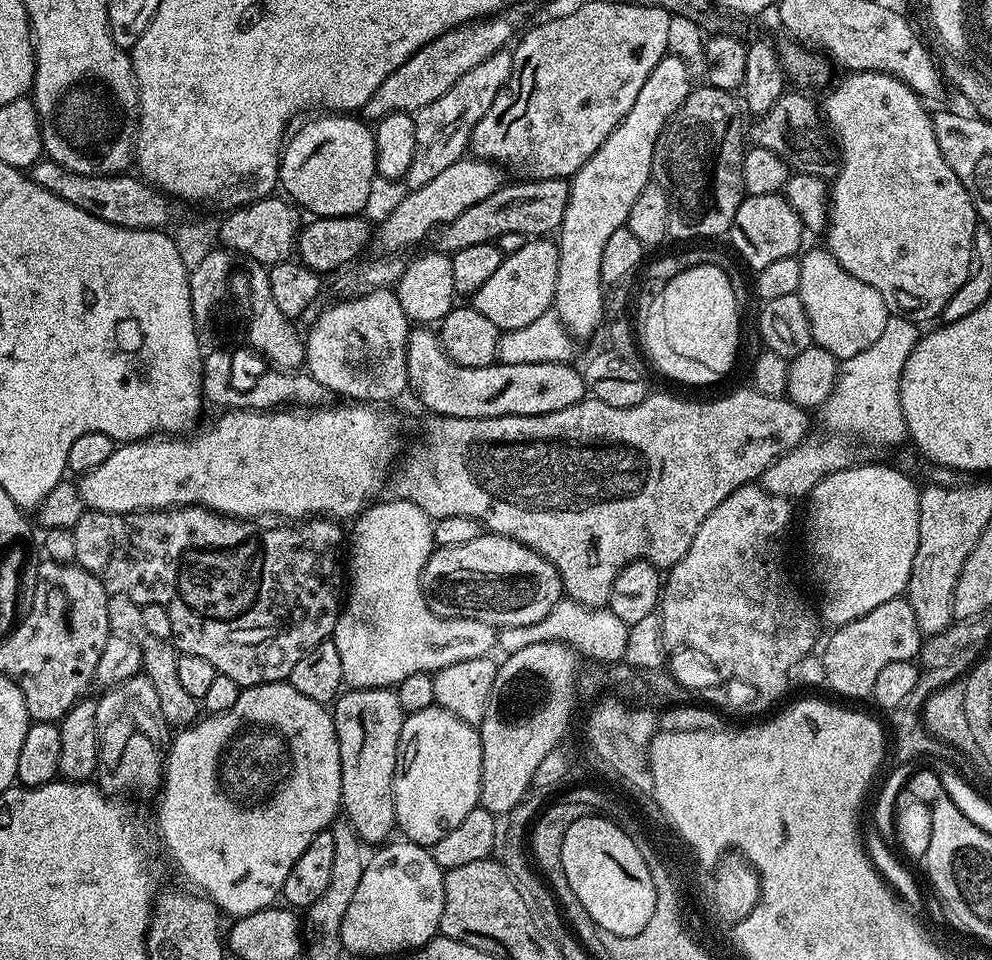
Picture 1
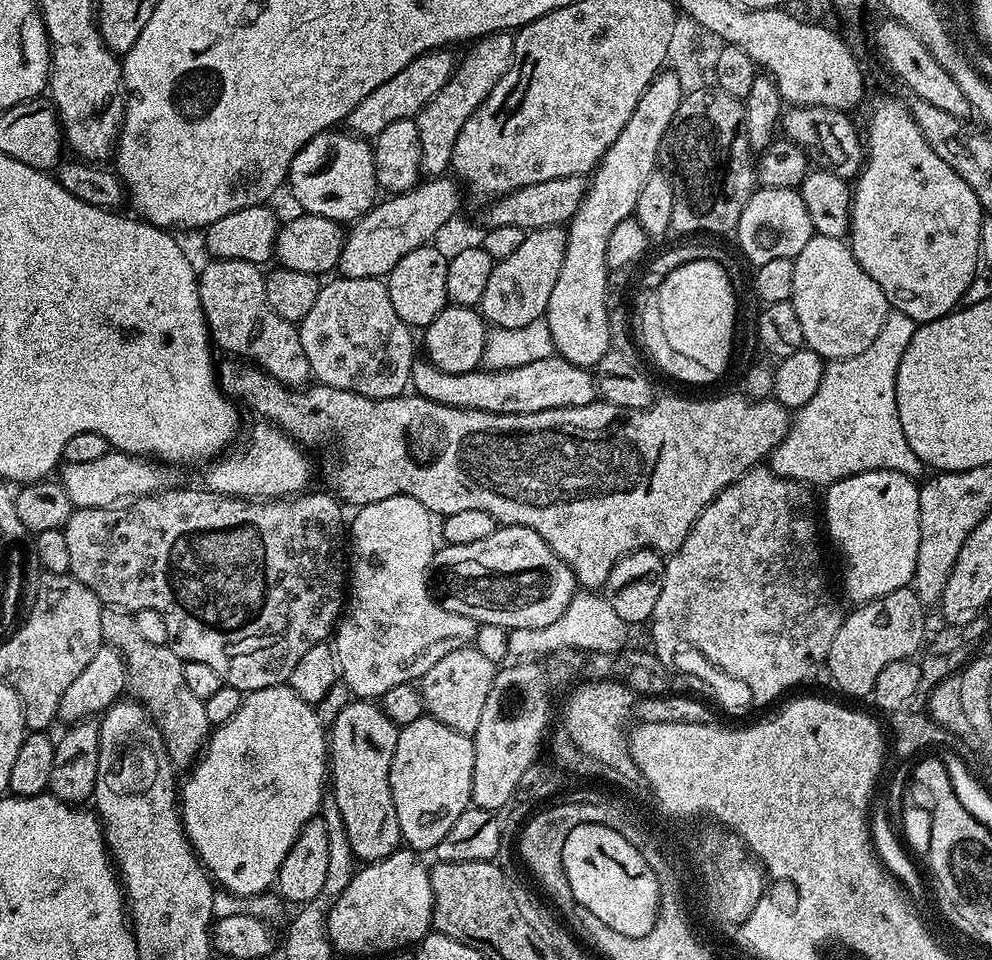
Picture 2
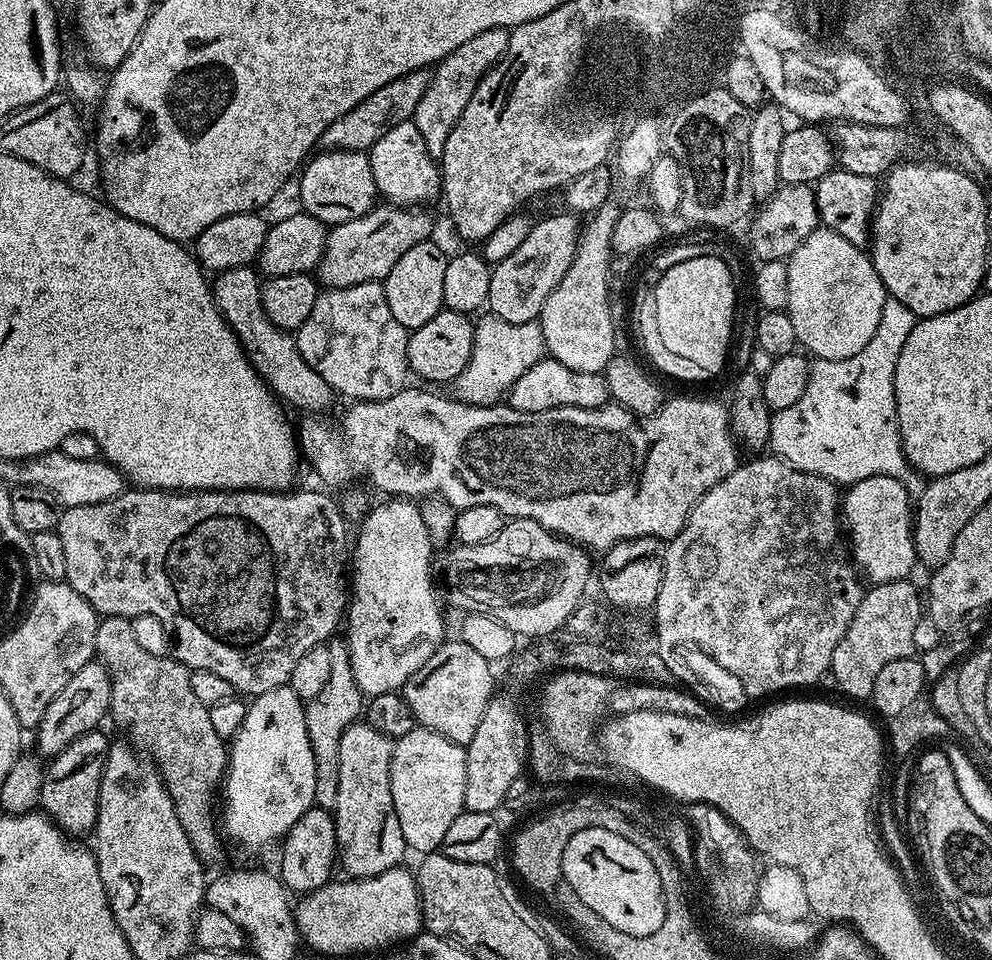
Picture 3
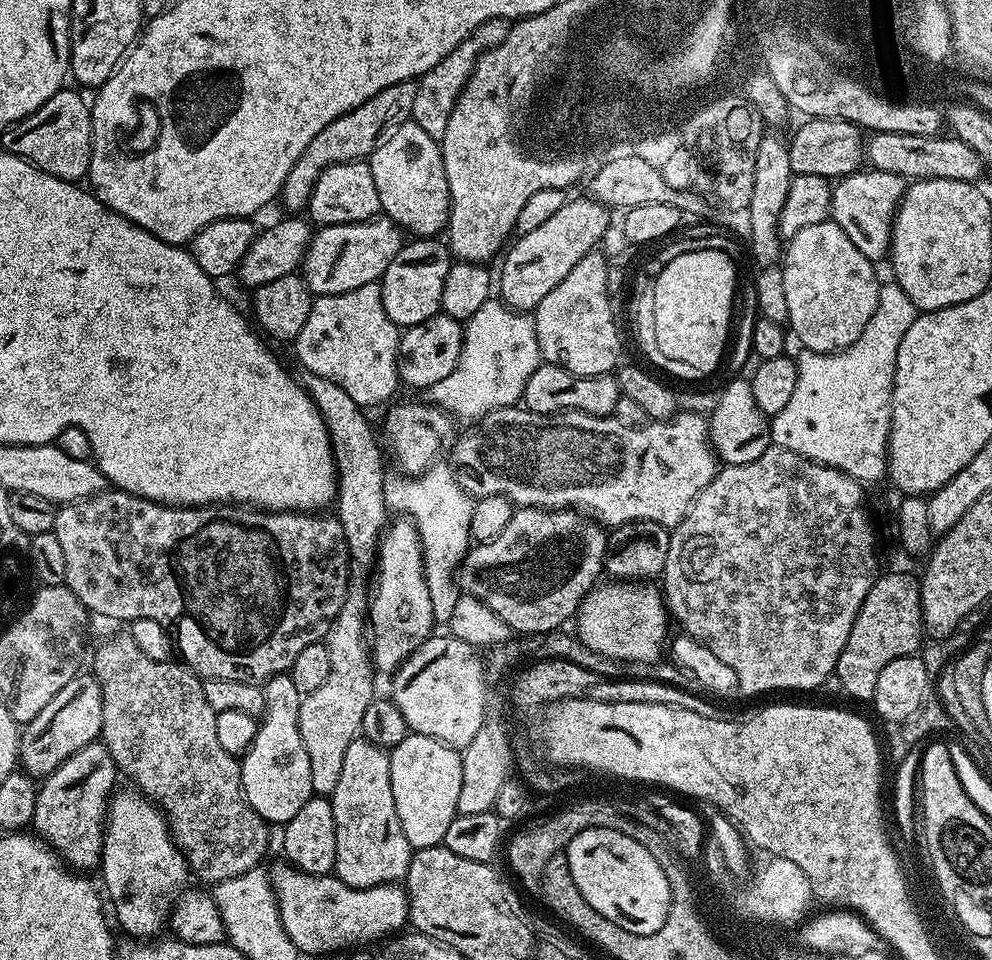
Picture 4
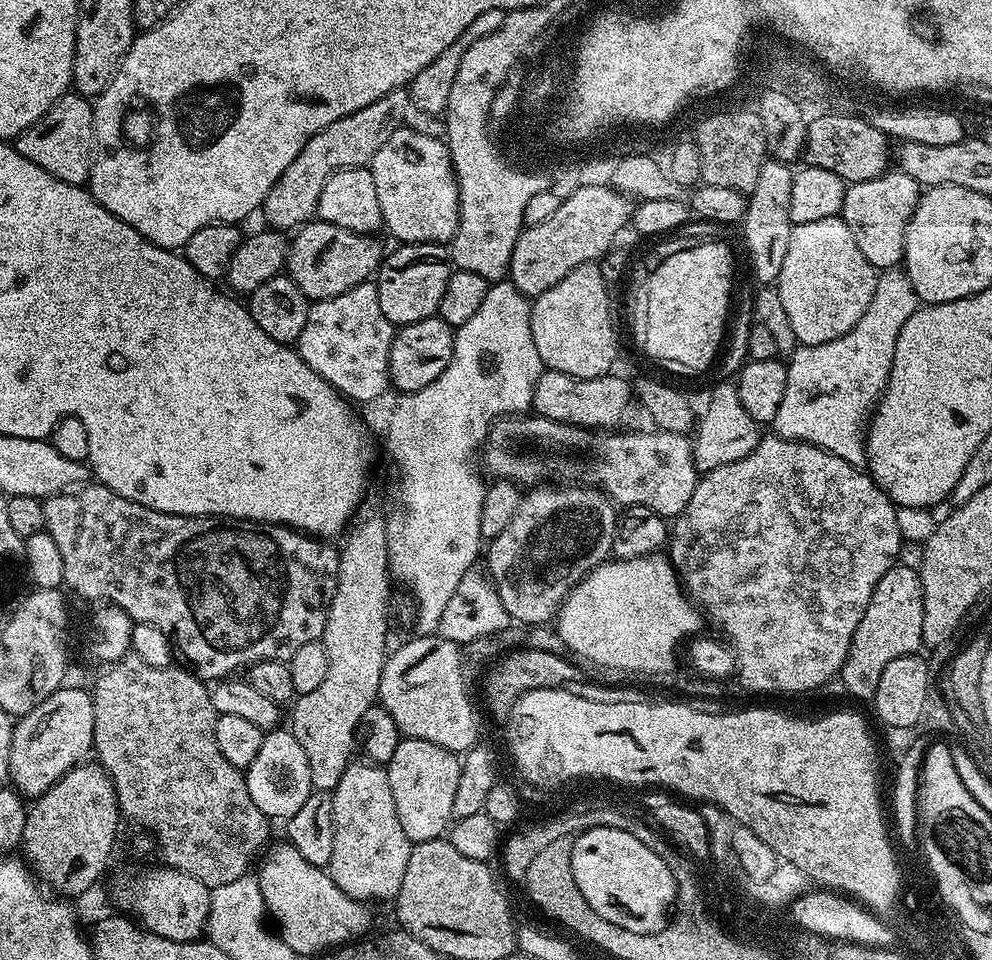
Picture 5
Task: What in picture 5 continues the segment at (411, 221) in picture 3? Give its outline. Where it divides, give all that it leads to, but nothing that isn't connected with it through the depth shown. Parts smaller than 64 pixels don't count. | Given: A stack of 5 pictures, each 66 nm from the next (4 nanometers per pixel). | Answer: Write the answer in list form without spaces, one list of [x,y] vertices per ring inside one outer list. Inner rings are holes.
[[[313,219],[295,229],[291,237],[288,245],[287,275],[292,277],[298,290],[302,290],[302,294],[312,302],[346,294],[346,290],[369,283],[375,277],[386,255],[386,248],[376,239],[372,234],[351,232],[325,220]]]

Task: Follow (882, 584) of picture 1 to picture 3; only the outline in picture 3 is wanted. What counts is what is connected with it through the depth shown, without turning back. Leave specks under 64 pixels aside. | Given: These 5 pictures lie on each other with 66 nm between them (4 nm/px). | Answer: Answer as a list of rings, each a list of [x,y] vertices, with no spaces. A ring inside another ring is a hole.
[[[889,476],[862,478],[862,482],[847,485],[842,496],[842,524],[850,541],[850,555],[859,571],[869,576],[872,584],[903,580],[912,567],[917,567],[916,541],[914,539],[914,504],[902,482]]]

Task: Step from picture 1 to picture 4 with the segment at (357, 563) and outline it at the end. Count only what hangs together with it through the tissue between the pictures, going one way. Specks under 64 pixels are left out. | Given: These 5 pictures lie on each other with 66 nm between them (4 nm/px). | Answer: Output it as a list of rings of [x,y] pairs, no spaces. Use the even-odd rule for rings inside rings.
[[[396,518],[385,527],[380,537],[374,576],[375,572],[372,588],[370,584],[366,632],[370,637],[373,669],[377,673],[391,674],[434,632],[430,590],[426,590],[424,577],[424,554],[420,551],[420,536],[411,520]]]

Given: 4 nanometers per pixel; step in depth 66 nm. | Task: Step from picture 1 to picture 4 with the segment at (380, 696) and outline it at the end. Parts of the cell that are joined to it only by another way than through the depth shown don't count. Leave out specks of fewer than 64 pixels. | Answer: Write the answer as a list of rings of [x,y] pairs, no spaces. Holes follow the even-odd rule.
[[[363,738],[350,742],[338,786],[330,797],[336,827],[334,874],[351,888],[369,888],[379,884],[395,884],[409,875],[408,867],[414,849],[402,834],[402,822],[394,806],[394,790],[390,786],[389,753]]]

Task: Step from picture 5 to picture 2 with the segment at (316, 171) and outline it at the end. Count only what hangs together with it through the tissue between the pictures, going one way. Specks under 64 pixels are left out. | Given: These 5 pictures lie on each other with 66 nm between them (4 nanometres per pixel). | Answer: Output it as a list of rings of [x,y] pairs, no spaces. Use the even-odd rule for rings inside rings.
[[[437,50],[423,52],[421,56],[414,58],[414,62],[406,66],[406,70],[398,70],[398,74],[390,78],[390,82],[382,82],[382,86],[378,86],[374,94],[366,94],[366,98],[362,98],[358,106],[354,106],[346,121],[347,127],[361,138],[375,138],[382,134],[382,130],[386,130],[386,126],[390,126],[390,122],[415,118],[452,77],[454,59],[452,60],[450,53],[448,50]]]

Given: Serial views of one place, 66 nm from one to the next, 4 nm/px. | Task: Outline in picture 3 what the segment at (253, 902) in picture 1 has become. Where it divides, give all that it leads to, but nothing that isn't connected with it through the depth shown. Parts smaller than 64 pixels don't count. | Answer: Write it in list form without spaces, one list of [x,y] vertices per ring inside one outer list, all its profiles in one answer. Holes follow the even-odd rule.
[[[290,687],[275,688],[266,694],[255,697],[254,703],[251,705],[250,712],[253,717],[260,716],[260,744],[256,744],[253,748],[232,748],[228,753],[228,767],[222,781],[222,800],[224,796],[224,816],[222,812],[222,832],[225,837],[228,836],[232,840],[237,840],[240,844],[249,844],[252,848],[260,848],[263,844],[268,844],[271,840],[279,841],[294,826],[294,822],[298,822],[298,818],[302,818],[302,814],[306,814],[306,810],[310,810],[316,803],[314,798],[314,750],[310,746],[310,734],[306,734],[306,718],[304,717],[305,701],[298,698],[298,694],[294,694],[294,690]]]

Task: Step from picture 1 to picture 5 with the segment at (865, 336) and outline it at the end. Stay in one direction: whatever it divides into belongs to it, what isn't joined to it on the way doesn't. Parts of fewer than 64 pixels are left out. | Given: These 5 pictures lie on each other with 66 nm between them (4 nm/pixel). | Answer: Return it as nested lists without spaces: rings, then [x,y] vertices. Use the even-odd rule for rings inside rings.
[[[839,216],[818,218],[818,222],[806,222],[793,227],[790,246],[786,250],[786,262],[778,287],[782,298],[782,310],[794,326],[794,334],[800,344],[821,344],[842,338],[866,314],[870,298],[874,298],[877,269],[866,262],[866,254],[858,250],[850,226]]]

